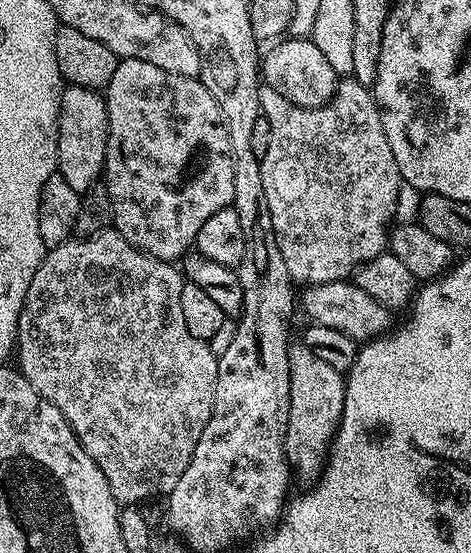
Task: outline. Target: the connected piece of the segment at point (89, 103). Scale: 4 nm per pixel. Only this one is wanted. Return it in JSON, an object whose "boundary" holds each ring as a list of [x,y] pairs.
{"boundary":[[[76,84],[64,87],[59,99],[59,167],[57,172],[65,178],[65,182],[69,182],[69,186],[73,186],[73,190],[82,194],[100,183],[107,163],[108,130],[107,102],[96,89],[82,88]]]}

